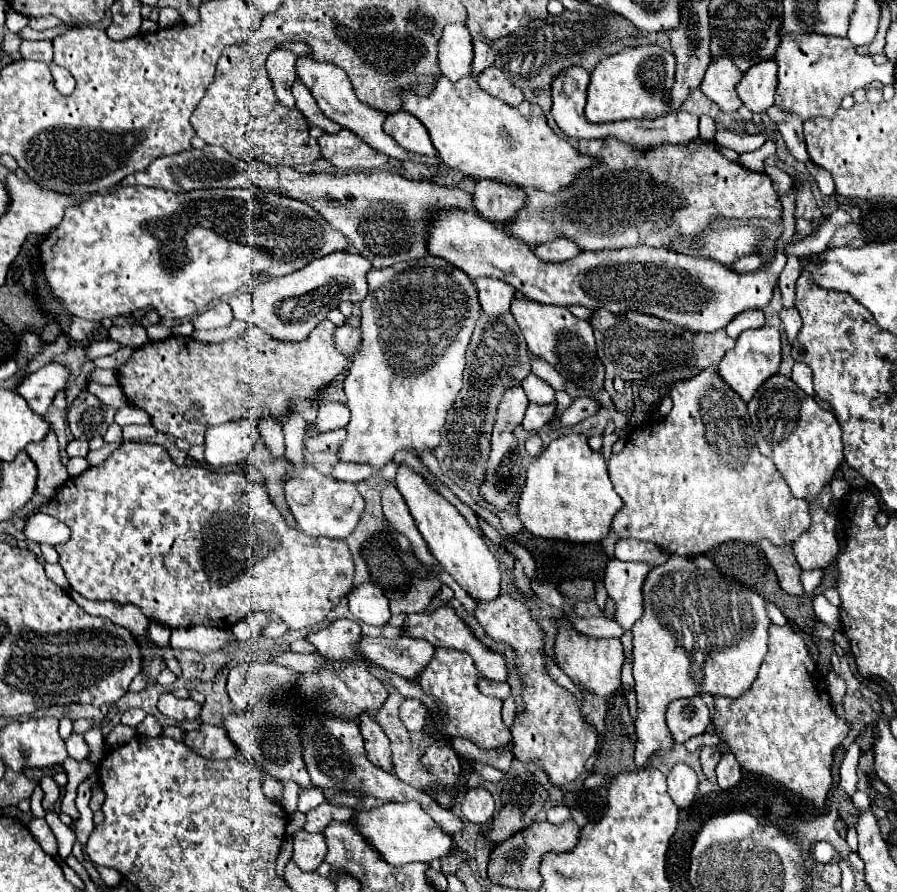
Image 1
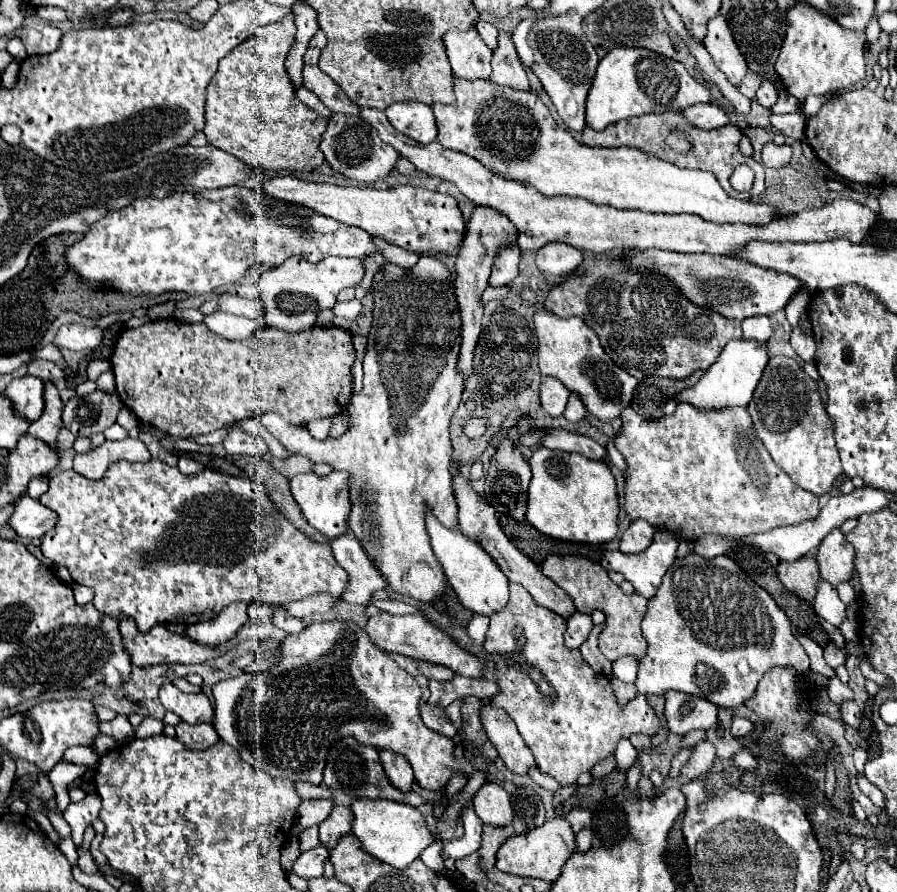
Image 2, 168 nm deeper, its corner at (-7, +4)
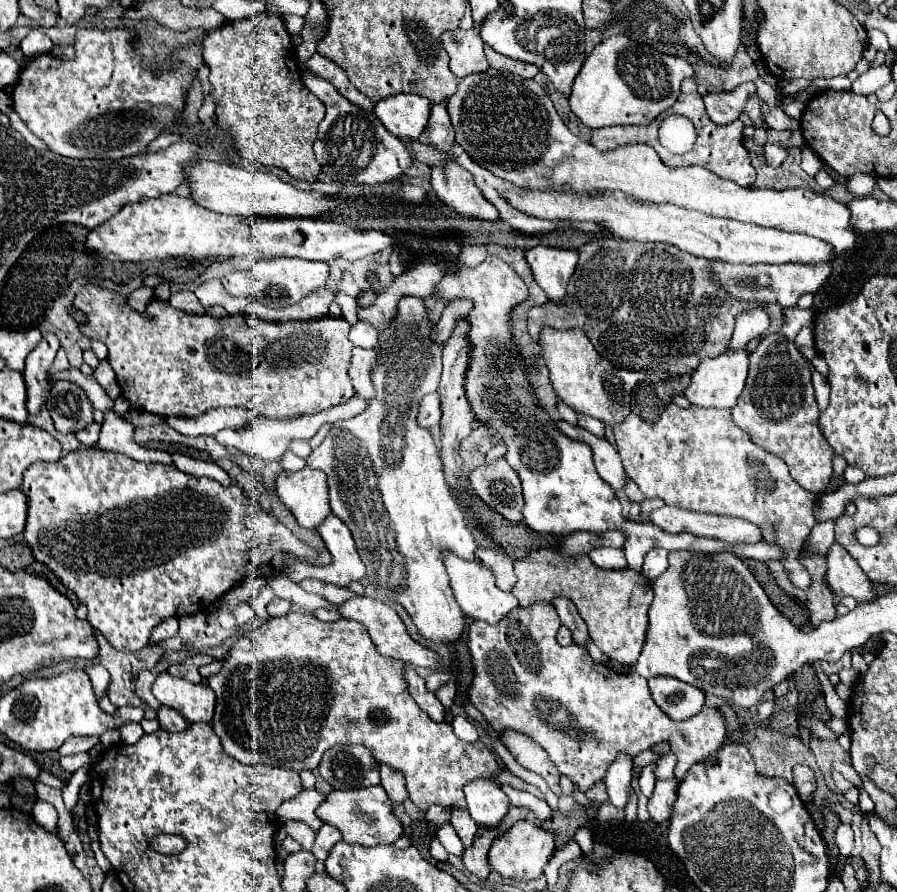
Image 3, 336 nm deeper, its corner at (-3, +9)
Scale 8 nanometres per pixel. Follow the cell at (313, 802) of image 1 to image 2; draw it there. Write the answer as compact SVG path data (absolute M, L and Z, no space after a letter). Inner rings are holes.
M329 799L303 801L297 809L295 821L301 827L313 827L313 825L319 825L321 821L325 821L331 811L333 811L333 801L329 801Z

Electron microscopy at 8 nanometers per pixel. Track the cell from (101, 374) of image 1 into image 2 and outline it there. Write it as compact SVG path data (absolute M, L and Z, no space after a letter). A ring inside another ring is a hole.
M91 359L89 365L87 365L87 379L95 381L105 371L111 371L111 363L109 361L105 361L105 359Z

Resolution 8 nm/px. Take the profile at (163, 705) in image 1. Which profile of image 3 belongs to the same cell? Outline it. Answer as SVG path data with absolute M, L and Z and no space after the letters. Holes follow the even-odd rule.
M159 674L153 682L155 698L193 722L211 722L215 708L215 692L209 686L191 684L171 674Z

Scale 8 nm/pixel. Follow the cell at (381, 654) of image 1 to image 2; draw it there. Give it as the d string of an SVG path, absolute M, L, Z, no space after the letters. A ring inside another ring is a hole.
M421 661L419 663L419 669L421 673L427 677L427 679L435 679L435 681L451 681L455 673L451 673L447 667L443 665L431 665L431 663L425 663Z

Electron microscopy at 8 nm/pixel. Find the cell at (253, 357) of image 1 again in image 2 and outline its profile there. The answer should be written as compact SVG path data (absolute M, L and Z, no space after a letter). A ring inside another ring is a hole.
M177 319L149 321L141 327L125 329L111 355L115 389L123 405L129 407L141 423L181 437L211 433L229 423L263 413L277 413L293 425L307 425L313 419L339 415L353 395L353 361L355 349L351 333L339 327L311 327L301 333L259 327L243 341L229 341L215 335L205 323L183 323Z

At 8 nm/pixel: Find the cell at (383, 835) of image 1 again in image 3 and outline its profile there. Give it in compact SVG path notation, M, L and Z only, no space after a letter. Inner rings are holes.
M383 786L359 788L359 790L333 790L327 800L317 808L317 816L343 834L343 840L349 844L359 844L363 848L373 848L379 844L393 844L403 836L403 824L395 816L393 802L383 790Z

